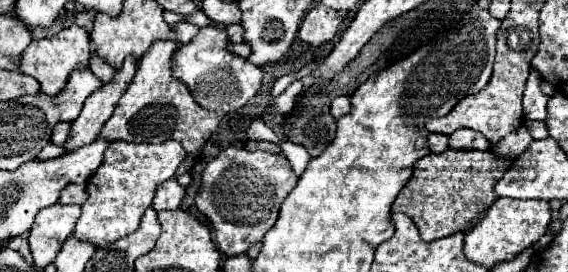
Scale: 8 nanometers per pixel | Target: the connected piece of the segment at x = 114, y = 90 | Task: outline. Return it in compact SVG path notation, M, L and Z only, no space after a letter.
M126 58L126 62L122 64L122 70L118 70L114 74L114 82L104 84L102 90L96 90L86 100L86 106L82 108L80 116L72 122L70 136L64 142L66 152L74 152L74 150L78 150L98 138L102 126L110 120L120 96L130 86L134 72L136 72L134 58Z

